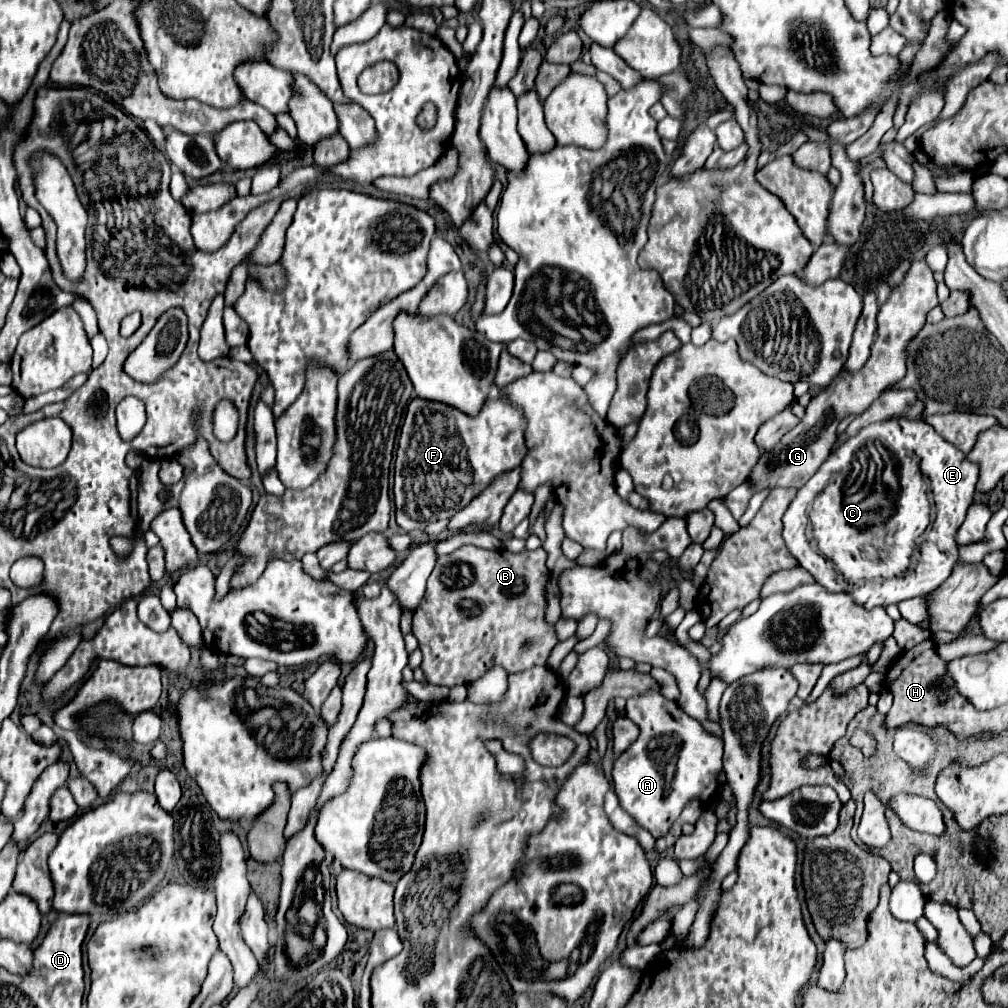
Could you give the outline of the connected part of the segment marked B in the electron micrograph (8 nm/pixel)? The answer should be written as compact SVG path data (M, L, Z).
M460 546L452 554L440 556L428 578L426 596L412 616L412 634L420 642L428 682L448 688L474 682L492 664L500 664L508 672L546 666L546 658L558 642L554 626L544 620L546 582L544 548L512 554Z

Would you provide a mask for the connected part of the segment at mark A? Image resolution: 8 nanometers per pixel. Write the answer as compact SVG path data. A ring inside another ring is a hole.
M648 692L648 694L630 698L626 704L626 716L634 724L638 724L640 736L614 762L614 772L612 772L614 788L618 794L620 806L640 826L650 830L654 838L662 838L668 834L668 830L672 828L672 824L682 814L682 810L686 808L690 800L700 800L702 804L712 804L716 800L716 790L719 786L718 776L722 772L722 740L716 734L704 730L704 726L698 720L690 718L686 712L682 712L682 708L676 702L666 700L658 692Z

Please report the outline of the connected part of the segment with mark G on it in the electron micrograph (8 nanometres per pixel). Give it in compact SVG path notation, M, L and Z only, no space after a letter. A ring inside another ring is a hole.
M924 260L912 262L904 282L892 290L890 298L878 312L878 338L872 344L872 354L864 368L854 374L840 372L828 388L824 388L818 396L810 400L806 416L800 420L800 424L788 436L784 436L782 442L778 442L772 450L760 456L758 464L750 474L756 492L760 492L762 488L778 486L802 488L806 480L810 480L810 476L830 454L830 448L836 442L836 426L840 424L840 420L848 414L862 414L888 386L902 380L902 376L906 374L908 340L912 340L918 334L918 330L926 322L926 314L934 306L938 306L934 272Z

